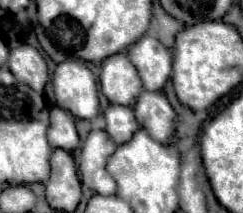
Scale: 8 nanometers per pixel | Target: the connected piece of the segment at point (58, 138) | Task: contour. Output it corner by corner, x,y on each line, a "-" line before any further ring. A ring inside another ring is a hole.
53,107
51,109
51,125
49,125
49,131
47,131
47,139
49,139
49,145
53,149
61,147
61,149
73,151
75,147
79,147
77,131
75,131
75,125
73,125
73,115
59,109
59,107

